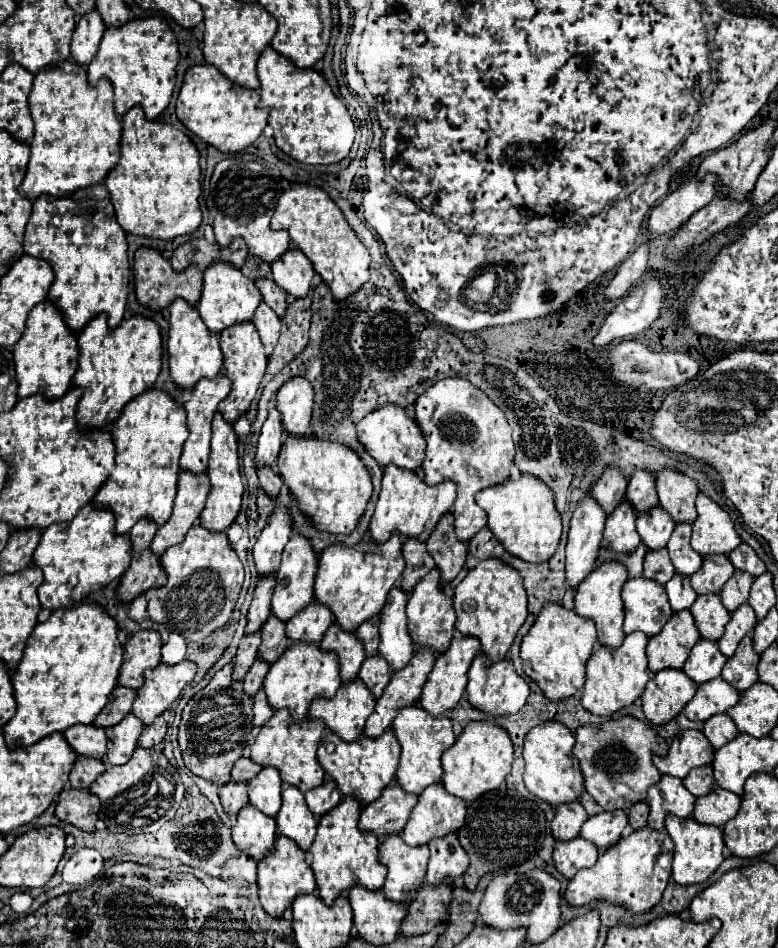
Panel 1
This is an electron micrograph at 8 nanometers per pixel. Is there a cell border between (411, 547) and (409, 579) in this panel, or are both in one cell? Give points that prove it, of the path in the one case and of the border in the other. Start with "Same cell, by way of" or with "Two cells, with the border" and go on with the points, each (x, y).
Same cell, by way of (406, 552), (408, 563)

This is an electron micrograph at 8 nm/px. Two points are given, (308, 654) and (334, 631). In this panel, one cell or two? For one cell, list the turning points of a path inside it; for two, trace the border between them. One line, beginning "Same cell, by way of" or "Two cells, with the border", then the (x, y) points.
Two cells, with the border (319, 644), (320, 649), (323, 649), (324, 651), (334, 652), (336, 654), (336, 657), (339, 658), (339, 674), (341, 679), (341, 686)

